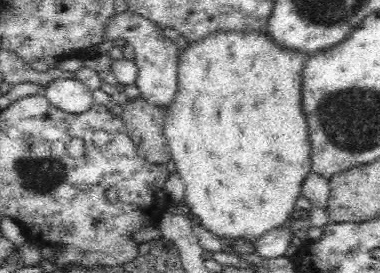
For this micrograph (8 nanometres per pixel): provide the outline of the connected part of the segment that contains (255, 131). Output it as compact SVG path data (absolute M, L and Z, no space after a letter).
M219 30L219 32L213 32L213 34L205 36L205 38L201 38L199 42L191 42L178 56L177 92L173 102L168 107L163 135L171 152L171 161L174 162L176 167L175 173L179 175L185 188L182 206L192 219L198 221L198 224L205 230L219 238L219 241L225 242L225 245L239 238L245 243L255 243L258 238L261 238L269 230L281 227L285 220L290 217L293 208L295 208L295 202L300 196L300 189L305 178L307 178L307 174L312 172L311 144L307 126L305 126L307 120L301 108L301 72L306 59L307 56L298 50L277 46L268 34L262 34L262 31L257 30Z

